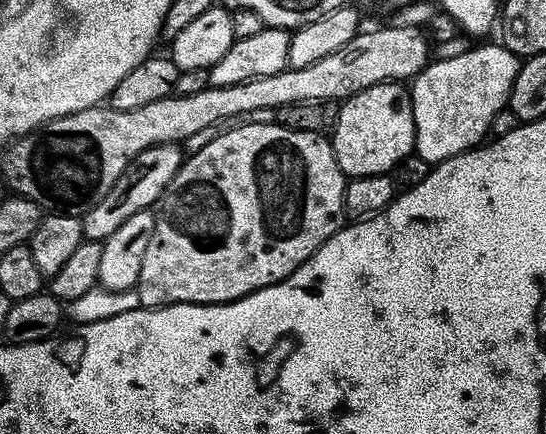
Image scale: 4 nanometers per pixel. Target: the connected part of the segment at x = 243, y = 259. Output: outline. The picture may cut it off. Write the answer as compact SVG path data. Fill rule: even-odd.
M246 120L231 126L234 126L231 130L223 129L214 140L183 161L176 176L172 176L172 180L153 207L156 228L152 228L152 240L144 252L144 264L140 264L140 276L136 287L136 295L138 294L139 300L142 301L139 303L143 307L177 306L179 302L192 302L196 306L216 306L224 302L234 302L292 276L292 272L296 272L300 264L307 262L344 225L344 188L348 178L336 160L329 137L289 130L278 125L277 121L252 123Z

